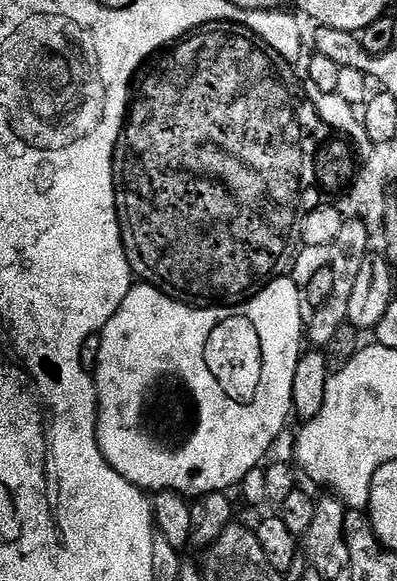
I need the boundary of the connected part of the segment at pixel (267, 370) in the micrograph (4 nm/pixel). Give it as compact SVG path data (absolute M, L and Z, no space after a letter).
M288 275L277 277L276 280L271 281L270 284L262 292L255 296L242 299L240 302L230 303L228 306L194 306L192 303L186 302L184 299L178 298L176 295L170 294L168 291L162 290L160 287L154 286L149 282L137 282L130 288L127 298L123 298L123 302L119 306L119 310L112 316L105 324L104 328L99 333L99 341L101 345L97 348L97 372L95 368L95 383L97 386L97 441L103 450L103 454L107 458L107 462L121 475L127 478L127 482L131 482L135 487L144 490L149 494L156 494L158 492L179 492L186 498L196 498L198 496L205 496L208 492L223 492L228 493L229 488L236 489L244 480L246 474L251 470L255 470L261 463L261 459L268 454L273 448L273 443L277 440L277 435L285 428L285 423L288 422L289 416L291 420L291 413L293 412L293 387L295 386L295 370L299 366L301 357L303 355L303 347L301 348L301 340L306 339L307 336L307 320L303 315L301 317L301 304L303 305L303 288L296 280L290 278Z

